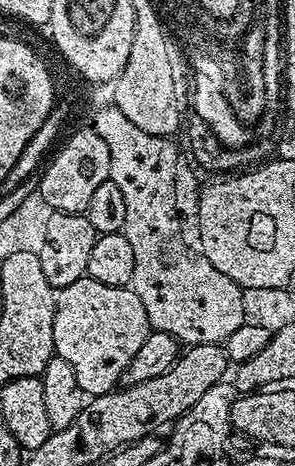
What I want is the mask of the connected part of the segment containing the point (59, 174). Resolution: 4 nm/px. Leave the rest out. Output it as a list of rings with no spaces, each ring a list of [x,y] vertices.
[[[85,126],[74,132],[62,144],[62,149],[50,160],[50,165],[42,172],[42,181],[36,184],[36,192],[47,204],[47,209],[55,212],[85,213],[88,202],[92,202],[92,194],[100,182],[109,180],[109,154],[104,139]]]

